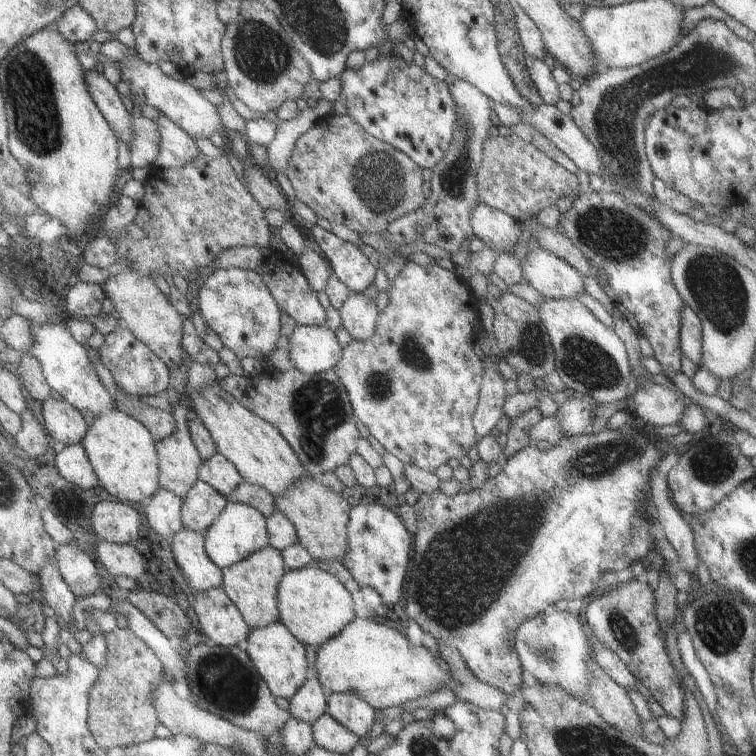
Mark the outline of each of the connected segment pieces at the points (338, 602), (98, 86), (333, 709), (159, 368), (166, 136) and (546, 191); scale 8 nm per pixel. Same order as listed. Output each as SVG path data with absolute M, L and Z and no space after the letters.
M312 564L299 569L287 569L277 586L277 609L279 620L294 638L315 649L336 636L356 617L351 592L335 574Z
M93 69L85 70L85 79L98 110L109 122L114 134L127 145L131 143L132 125L130 112L124 107L116 87Z
M352 693L329 695L326 713L364 740L367 739L372 724L380 718L380 713L370 703Z
M122 324L105 336L104 344L98 349L98 354L105 368L112 373L117 388L121 388L132 397L154 396L166 390L171 384L169 366Z
M158 115L155 123L158 125L161 139L158 156L152 162L153 168L182 167L201 153L195 146L195 140L166 115Z
M501 131L498 136L490 135L483 146L481 163L475 174L479 202L490 208L505 212L518 221L534 218L542 209L556 205L562 196L575 196L579 189L578 179L573 172L560 166L555 160L548 158L539 148L522 140L516 134Z

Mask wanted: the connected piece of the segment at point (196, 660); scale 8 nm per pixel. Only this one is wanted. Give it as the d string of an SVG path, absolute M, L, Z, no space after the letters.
M211 643L198 644L198 646L194 646L194 648L187 651L186 658L186 664L188 664L186 678L187 684L192 691L191 698L203 710L230 721L241 729L256 731L266 739L272 739L275 735L278 735L286 721L291 717L288 711L280 709L276 705L276 702L274 702L275 696L271 693L269 686L255 669L248 653L240 649L238 645L223 647Z

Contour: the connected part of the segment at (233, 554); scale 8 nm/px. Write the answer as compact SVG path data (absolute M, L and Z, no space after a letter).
M227 502L222 512L204 533L206 554L221 569L232 566L235 562L269 544L267 517L253 506L244 503Z

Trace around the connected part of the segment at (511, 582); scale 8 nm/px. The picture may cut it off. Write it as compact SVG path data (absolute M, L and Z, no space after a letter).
M629 424L624 429L602 429L597 433L564 436L549 450L539 450L534 443L521 448L504 462L503 469L484 483L479 489L459 491L452 495L443 493L440 488L431 493L422 493L413 509L417 514L417 529L413 534L413 554L406 575L403 592L406 592L406 614L408 618L418 623L422 630L429 632L438 642L456 648L462 655L469 668L469 672L476 675L482 682L501 690L505 695L517 693L523 683L523 668L520 657L516 652L514 633L521 622L530 617L552 609L552 605L560 599L566 601L576 598L583 599L596 589L596 582L602 578L604 572L622 570L633 562L643 560L653 546L650 524L654 522L645 516L650 506L649 478L651 470L660 464L664 458L644 434L635 431L637 424Z

